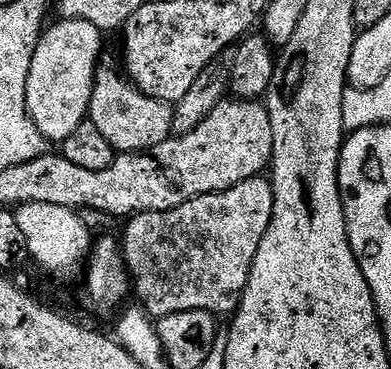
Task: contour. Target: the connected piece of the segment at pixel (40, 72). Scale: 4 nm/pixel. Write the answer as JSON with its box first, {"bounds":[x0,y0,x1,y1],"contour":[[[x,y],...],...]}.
{"bounds":[27,19,103,142],"contour":[[[58,19],[56,23],[50,23],[42,31],[41,41],[31,58],[31,74],[27,74],[27,110],[39,134],[43,134],[49,142],[66,140],[88,117],[93,79],[102,59],[100,56],[103,34],[95,26],[91,26],[91,22]]]}

